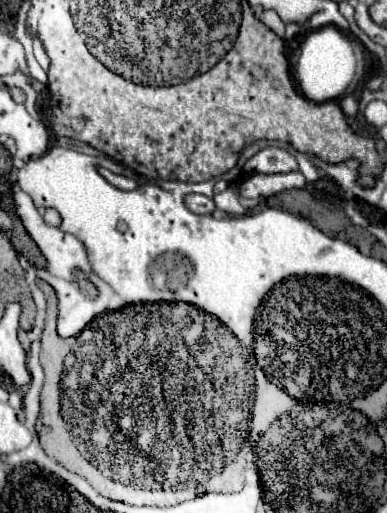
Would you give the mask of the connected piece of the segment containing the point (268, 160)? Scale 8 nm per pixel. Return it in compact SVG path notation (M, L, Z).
M267 147L263 151L259 151L257 155L253 155L243 169L247 173L289 173L289 171L297 171L297 161L295 157L291 157L285 149L279 147Z

